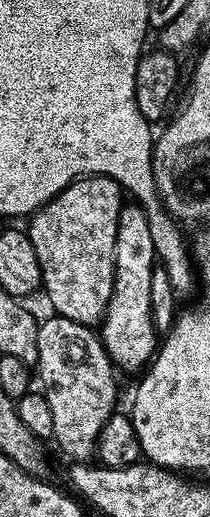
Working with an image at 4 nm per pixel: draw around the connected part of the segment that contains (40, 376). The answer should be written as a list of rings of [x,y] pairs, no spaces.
[[[54,314],[48,315],[48,320],[45,319],[40,323],[37,330],[37,354],[39,355],[39,363],[37,365],[37,380],[41,385],[41,391],[46,396],[49,402],[49,411],[53,414],[53,440],[54,443],[59,443],[59,448],[67,456],[72,456],[70,459],[75,462],[87,462],[96,455],[97,445],[99,443],[99,435],[101,430],[105,426],[105,422],[109,419],[112,412],[116,411],[117,404],[115,404],[115,375],[117,375],[117,369],[112,364],[110,358],[107,357],[107,351],[103,345],[100,333],[96,331],[94,327],[82,324],[81,322],[73,322],[69,318],[64,316],[56,316]]]

